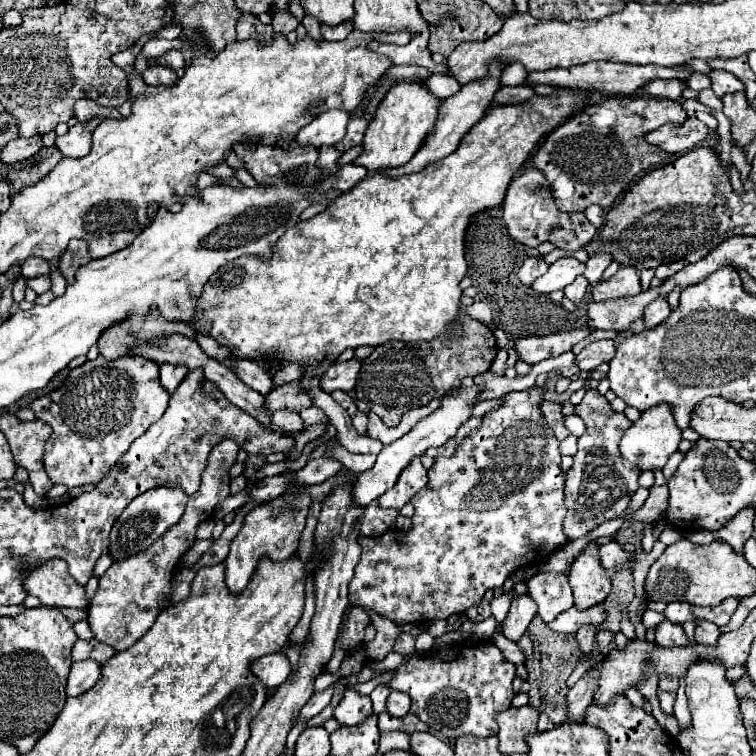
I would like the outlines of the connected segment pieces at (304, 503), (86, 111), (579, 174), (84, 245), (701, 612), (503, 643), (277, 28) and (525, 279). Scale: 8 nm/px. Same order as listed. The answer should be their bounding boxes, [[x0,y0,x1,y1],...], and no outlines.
[[224,470,310,594],[74,98,122,122],[532,98,688,212],[58,240,90,284],[692,598,738,624],[492,634,526,664],[272,12,298,34],[518,258,548,286]]

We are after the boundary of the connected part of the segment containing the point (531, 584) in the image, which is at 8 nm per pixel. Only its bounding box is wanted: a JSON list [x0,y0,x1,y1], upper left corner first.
[528,572,572,624]

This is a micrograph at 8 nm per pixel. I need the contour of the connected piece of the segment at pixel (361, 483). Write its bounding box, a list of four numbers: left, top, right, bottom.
[352,384,484,506]

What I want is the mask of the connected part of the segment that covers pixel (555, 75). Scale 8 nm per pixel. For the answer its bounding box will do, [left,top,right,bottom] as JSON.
[524,62,692,94]

